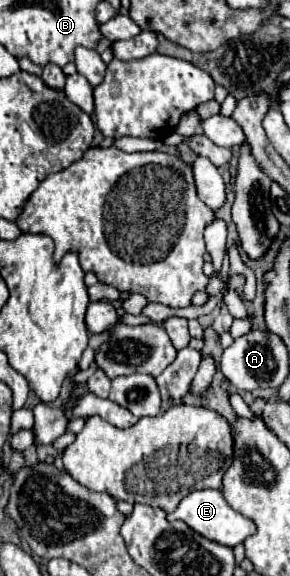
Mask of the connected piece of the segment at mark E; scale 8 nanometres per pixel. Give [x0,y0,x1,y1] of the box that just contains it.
[168,489,256,547]

